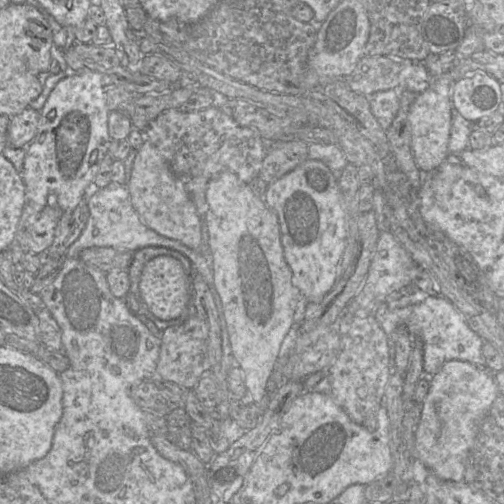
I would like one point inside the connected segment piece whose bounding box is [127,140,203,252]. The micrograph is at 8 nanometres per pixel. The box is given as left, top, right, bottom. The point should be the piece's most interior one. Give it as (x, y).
(159, 197)

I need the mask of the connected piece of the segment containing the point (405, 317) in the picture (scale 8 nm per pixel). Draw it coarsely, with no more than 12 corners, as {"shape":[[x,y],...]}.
{"shape":[[445,297],[391,309],[374,317],[388,338],[405,326],[423,347],[424,376],[449,360],[486,367],[484,340]]}

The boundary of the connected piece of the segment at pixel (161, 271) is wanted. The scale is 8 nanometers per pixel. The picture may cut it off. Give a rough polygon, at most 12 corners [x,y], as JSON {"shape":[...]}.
{"shape":[[156,256],[139,292],[163,321],[186,319],[189,281],[182,263]]}

